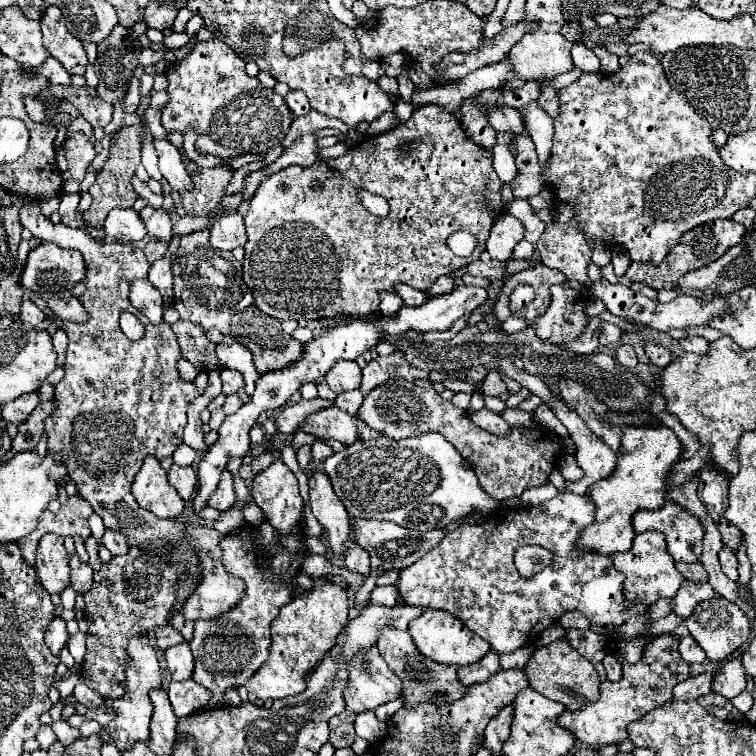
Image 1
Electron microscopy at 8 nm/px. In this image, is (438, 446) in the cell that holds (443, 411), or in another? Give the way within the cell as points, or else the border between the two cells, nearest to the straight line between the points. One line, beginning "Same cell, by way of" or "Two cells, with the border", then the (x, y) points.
Two cells, with the border (400, 440), (401, 438), (407, 438), (407, 436), (416, 436), (429, 432), (442, 434), (445, 440), (450, 442), (472, 467)

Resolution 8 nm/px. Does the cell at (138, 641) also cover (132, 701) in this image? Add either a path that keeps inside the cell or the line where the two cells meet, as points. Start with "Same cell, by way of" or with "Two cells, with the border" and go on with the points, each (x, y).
Same cell, by way of (143, 672)

